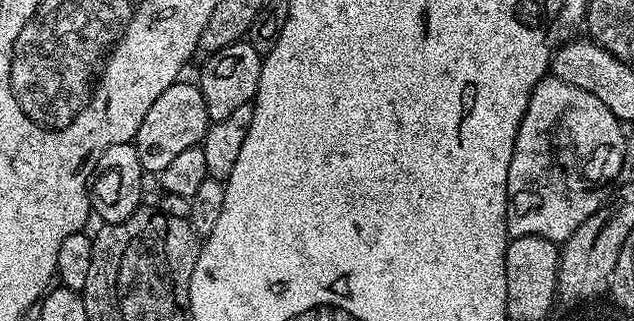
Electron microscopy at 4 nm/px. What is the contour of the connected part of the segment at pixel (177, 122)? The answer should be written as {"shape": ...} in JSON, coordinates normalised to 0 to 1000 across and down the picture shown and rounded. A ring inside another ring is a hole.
{"shape":[[[279,249],[237,324],[237,349],[224,361],[224,386],[218,399],[211,452],[218,474],[218,498],[224,523],[235,545],[251,545],[254,530],[268,511],[293,461],[312,455],[320,445],[330,399],[328,352],[325,349],[325,312],[319,299],[314,265],[308,252],[290,255]]]}

